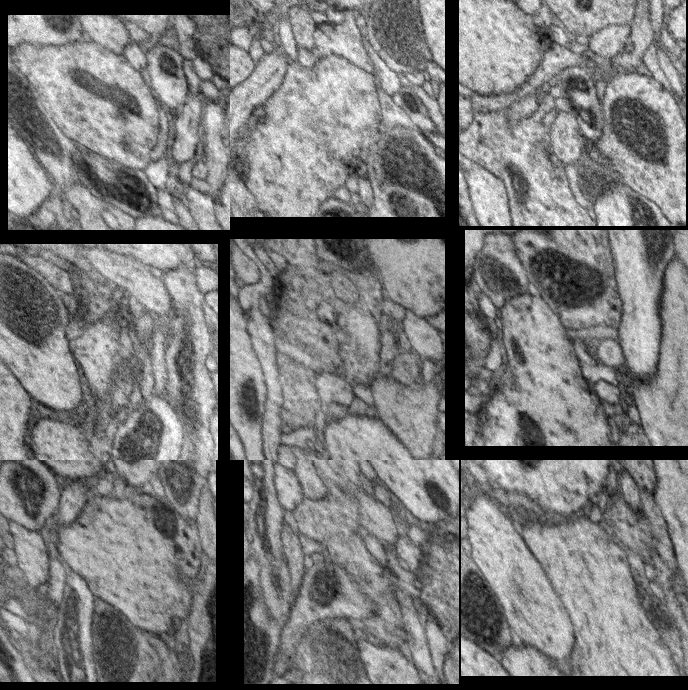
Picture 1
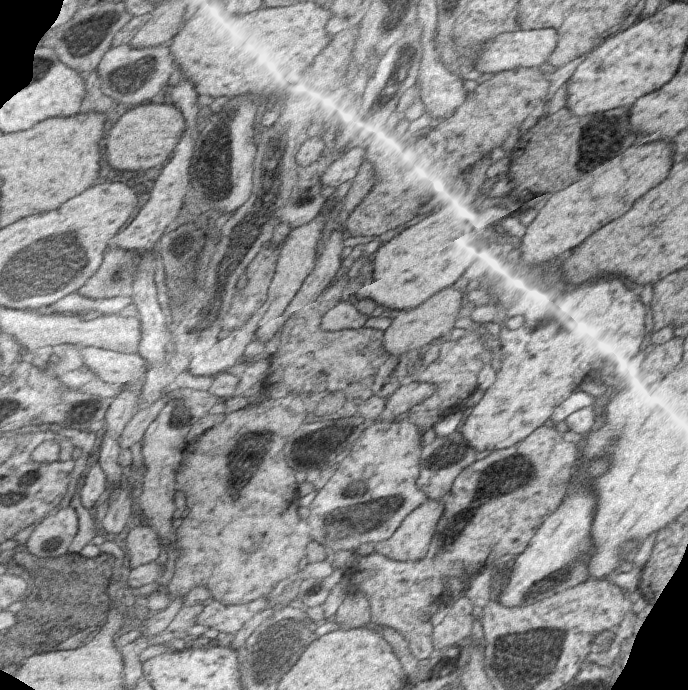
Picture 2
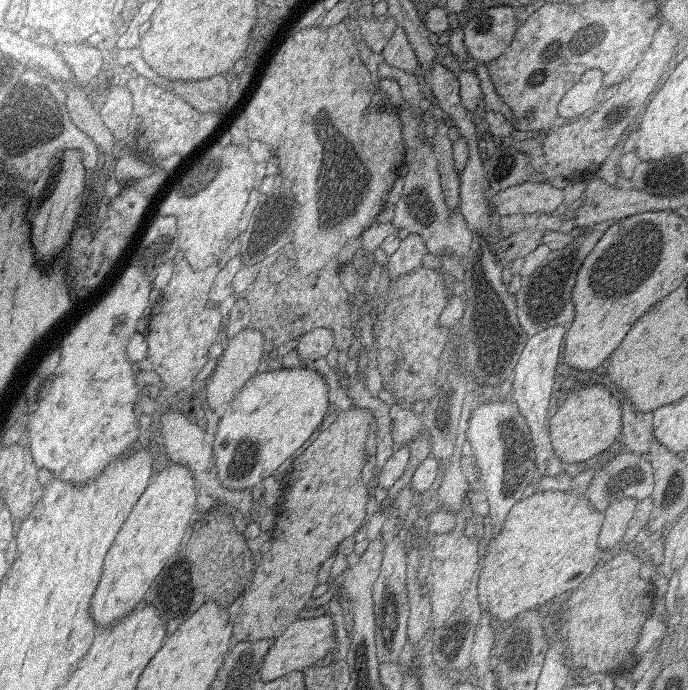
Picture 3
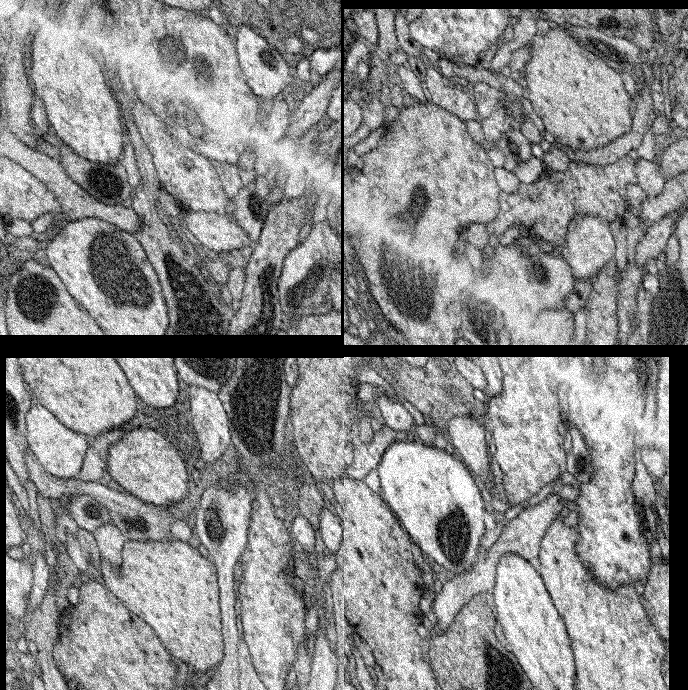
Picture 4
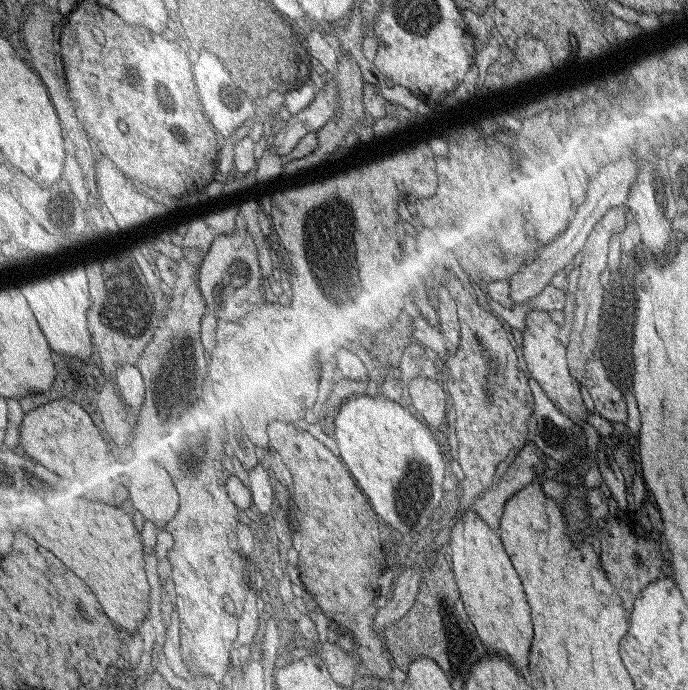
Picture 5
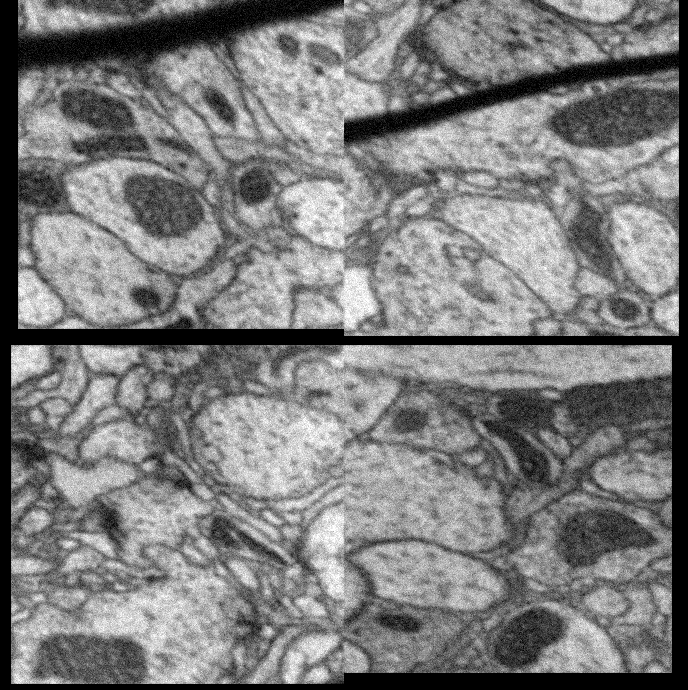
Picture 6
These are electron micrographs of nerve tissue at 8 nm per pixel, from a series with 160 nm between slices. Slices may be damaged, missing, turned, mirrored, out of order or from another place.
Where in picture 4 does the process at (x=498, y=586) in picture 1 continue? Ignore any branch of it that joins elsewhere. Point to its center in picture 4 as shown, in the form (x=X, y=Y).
(x=539, y=641)

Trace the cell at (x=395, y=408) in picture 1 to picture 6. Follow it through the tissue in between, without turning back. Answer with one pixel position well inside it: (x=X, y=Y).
(x=605, y=601)

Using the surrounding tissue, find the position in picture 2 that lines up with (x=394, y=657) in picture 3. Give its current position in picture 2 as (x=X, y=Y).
(x=429, y=5)

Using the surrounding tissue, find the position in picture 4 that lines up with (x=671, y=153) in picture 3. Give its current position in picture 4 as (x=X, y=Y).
(x=85, y=158)

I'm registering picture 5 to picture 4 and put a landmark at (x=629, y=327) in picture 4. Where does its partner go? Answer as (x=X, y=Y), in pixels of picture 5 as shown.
(x=580, y=299)

